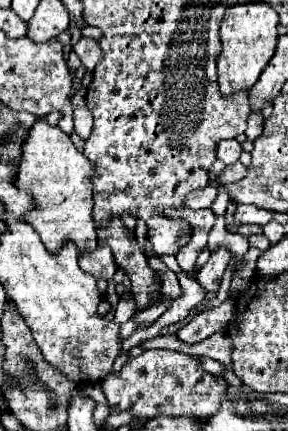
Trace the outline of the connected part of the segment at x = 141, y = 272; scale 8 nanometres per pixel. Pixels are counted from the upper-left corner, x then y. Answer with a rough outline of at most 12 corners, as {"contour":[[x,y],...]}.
{"contour":[[117,214],[97,226],[97,240],[113,250],[129,274],[137,308],[161,294],[155,272]]}

